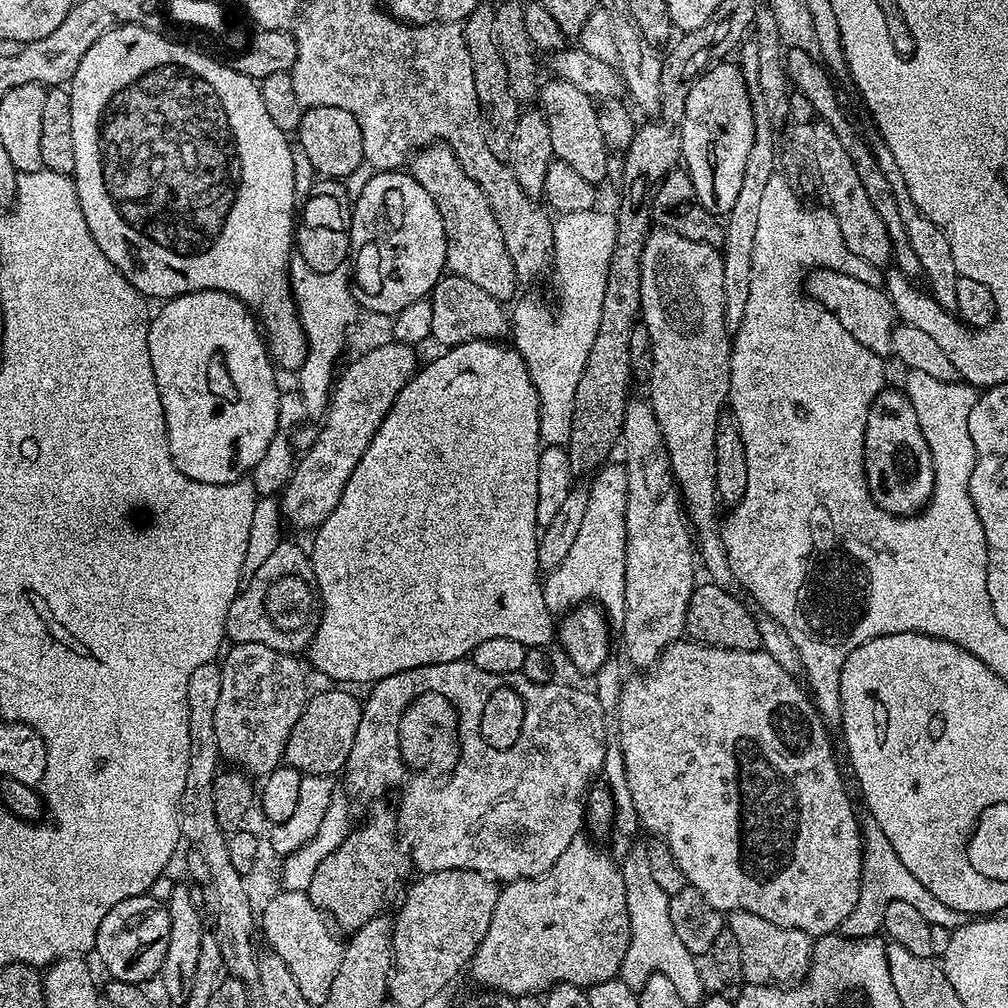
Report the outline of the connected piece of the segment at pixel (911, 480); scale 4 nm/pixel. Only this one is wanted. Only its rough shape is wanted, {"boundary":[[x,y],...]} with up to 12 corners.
{"boundary":[[902,390],[868,411],[876,505],[914,516],[934,490],[930,446]]}

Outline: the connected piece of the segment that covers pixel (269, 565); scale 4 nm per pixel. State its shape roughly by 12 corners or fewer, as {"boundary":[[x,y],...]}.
{"boundary":[[282,542],[243,581],[224,634],[300,654],[321,607],[309,553]]}

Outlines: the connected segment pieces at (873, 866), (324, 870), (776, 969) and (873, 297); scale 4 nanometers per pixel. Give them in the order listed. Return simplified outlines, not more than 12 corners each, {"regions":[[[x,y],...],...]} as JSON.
{"regions":[[[871,817],[861,825],[863,869],[848,938],[877,935],[902,901],[947,931],[972,919],[931,894]],[[384,803],[322,858],[310,902],[344,934],[387,913],[414,872]],[[749,912],[727,913],[747,983],[790,985],[814,940]],[[818,268],[804,290],[881,358],[897,305],[856,274]]]}

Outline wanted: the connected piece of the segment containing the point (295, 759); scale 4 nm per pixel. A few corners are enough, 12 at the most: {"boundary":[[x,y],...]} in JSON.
{"boundary":[[340,686],[309,695],[283,763],[343,773],[361,701]]}

